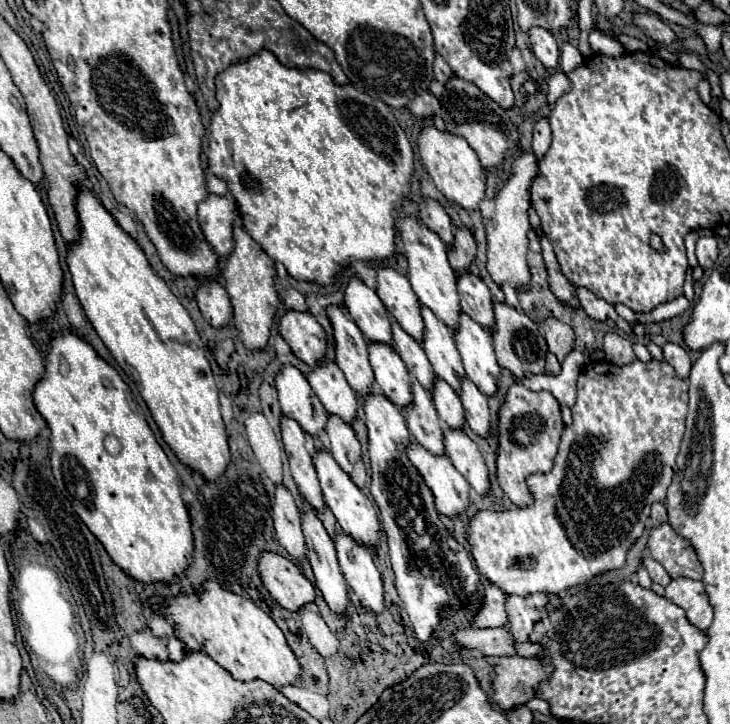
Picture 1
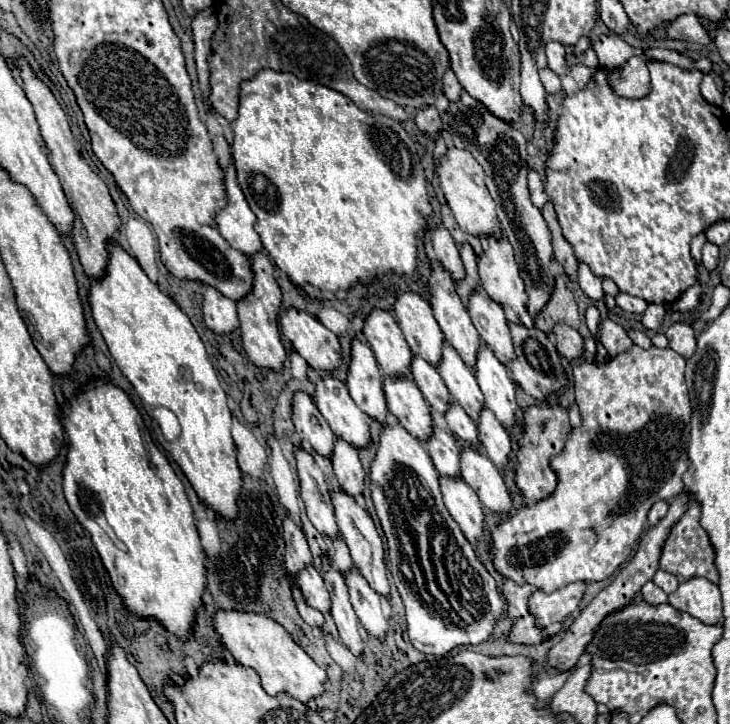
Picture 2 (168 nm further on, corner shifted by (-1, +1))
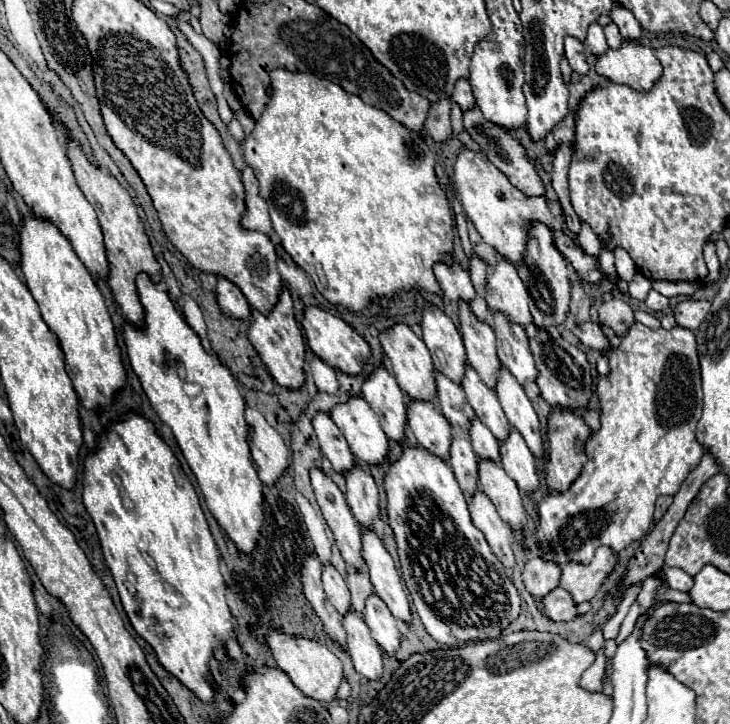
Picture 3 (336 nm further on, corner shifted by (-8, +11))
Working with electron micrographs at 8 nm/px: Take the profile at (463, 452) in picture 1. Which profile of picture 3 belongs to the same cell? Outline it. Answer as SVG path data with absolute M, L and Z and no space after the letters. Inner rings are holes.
M480 461L480 481L478 489L488 495L494 503L498 515L514 529L520 531L526 527L526 511L522 507L522 497L516 483L504 473L500 463Z

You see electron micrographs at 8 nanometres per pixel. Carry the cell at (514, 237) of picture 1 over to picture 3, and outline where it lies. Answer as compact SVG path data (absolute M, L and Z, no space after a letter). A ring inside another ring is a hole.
M500 261L488 275L486 303L490 311L504 313L512 323L526 327L532 323L528 311L528 291L518 277L516 267L510 261Z

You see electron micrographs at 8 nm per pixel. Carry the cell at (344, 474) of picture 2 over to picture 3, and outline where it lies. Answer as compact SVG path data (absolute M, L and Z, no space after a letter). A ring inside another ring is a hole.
M356 463L352 471L346 473L346 501L354 513L354 519L360 523L364 531L374 529L374 521L380 517L378 507L378 489L370 473L364 473Z

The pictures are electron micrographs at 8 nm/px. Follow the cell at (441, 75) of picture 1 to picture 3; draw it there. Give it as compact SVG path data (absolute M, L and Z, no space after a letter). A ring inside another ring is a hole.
M460 79L456 81L456 87L454 87L454 93L452 93L452 101L458 103L458 107L462 111L468 111L474 107L474 97L472 97L472 89L470 89L470 83L466 79Z

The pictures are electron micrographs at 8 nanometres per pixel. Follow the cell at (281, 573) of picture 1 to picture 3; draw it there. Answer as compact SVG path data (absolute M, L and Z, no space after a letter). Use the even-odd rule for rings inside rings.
M324 565L322 583L324 583L324 591L326 591L330 603L336 607L336 611L340 615L346 615L350 611L352 603L350 603L350 589L348 589L344 577L332 565Z

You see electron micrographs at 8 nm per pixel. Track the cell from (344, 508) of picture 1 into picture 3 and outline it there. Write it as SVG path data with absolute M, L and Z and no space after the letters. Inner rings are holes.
M362 531L362 557L370 571L370 581L374 585L374 593L388 605L392 615L404 623L412 621L408 597L404 585L398 577L394 561L386 551L382 539L376 533Z

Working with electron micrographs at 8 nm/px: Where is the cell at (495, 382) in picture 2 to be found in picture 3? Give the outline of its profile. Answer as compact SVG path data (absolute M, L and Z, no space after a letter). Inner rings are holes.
M504 367L498 373L496 395L498 395L498 401L502 405L504 415L508 417L510 425L524 437L532 455L542 459L546 455L546 451L544 451L544 445L542 445L538 415L536 415L530 399L526 397L522 385Z

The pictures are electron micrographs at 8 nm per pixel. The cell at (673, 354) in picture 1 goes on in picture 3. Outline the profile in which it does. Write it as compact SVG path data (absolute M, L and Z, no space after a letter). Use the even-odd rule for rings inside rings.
M686 299L686 301L680 301L674 307L674 317L676 317L676 323L680 327L686 327L686 329L696 331L700 327L700 323L704 321L708 309L710 309L710 303L708 301Z

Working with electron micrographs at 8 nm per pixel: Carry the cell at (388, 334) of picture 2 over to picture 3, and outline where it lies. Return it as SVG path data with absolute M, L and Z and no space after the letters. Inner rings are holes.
M398 323L394 329L386 331L380 335L382 347L386 357L392 361L392 371L394 377L400 385L400 389L412 399L412 401L436 401L436 379L434 379L434 363L432 357L424 345L424 341L420 337L414 335L414 331L404 325Z

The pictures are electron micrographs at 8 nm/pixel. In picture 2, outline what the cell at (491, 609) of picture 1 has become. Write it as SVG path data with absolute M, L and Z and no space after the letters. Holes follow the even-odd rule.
M505 581L501 589L503 589L505 601L507 601L507 615L509 615L509 619L519 619L519 617L523 615L523 609L527 607L529 595L531 595L535 589L529 587L529 585L517 587L513 581Z

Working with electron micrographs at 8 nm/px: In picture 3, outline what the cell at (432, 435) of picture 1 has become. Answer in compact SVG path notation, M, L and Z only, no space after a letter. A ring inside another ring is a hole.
M454 437L452 439L448 463L450 463L464 495L472 497L478 489L478 457L476 457L468 437Z

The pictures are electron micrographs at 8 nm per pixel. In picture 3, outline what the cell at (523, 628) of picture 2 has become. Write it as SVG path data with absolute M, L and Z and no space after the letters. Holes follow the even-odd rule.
M562 587L552 589L552 593L548 593L542 601L544 601L544 613L552 621L572 621L576 617L576 603L572 595Z

